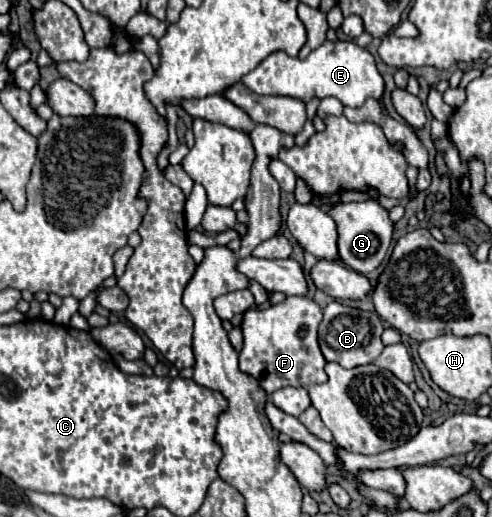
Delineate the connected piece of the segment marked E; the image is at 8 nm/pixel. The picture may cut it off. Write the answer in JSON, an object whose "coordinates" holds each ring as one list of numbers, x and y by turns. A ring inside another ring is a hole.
{"coordinates":[[326,40,322,46,312,50,308,58,300,60,288,56,286,52,272,52,264,58,252,72,242,78,242,84,256,94,274,94,274,96,292,96,302,102,316,98,334,96,344,106,358,108,366,98,380,98,384,92,384,78,376,68,376,58,362,46,352,40]]}

